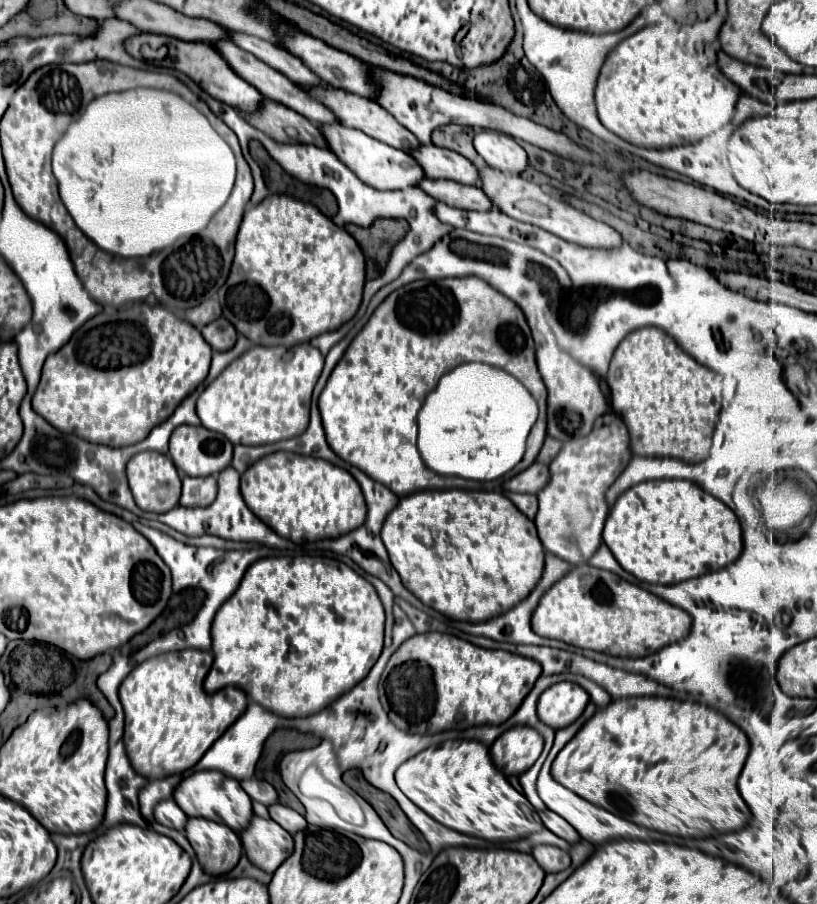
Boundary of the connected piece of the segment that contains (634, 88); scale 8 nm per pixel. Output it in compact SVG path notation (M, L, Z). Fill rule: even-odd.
M664 20L622 40L606 58L596 86L600 122L630 144L672 148L704 138L712 126L712 94L718 80L702 70L680 42L680 26Z

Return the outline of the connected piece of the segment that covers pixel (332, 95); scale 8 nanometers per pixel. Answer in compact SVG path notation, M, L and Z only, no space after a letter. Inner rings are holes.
M340 90L340 92L320 92L320 96L324 96L324 102L326 102L326 104L332 104L332 108L336 108L336 112L340 112L340 116L344 116L344 120L348 120L346 126L350 126L350 128L362 130L362 132L366 132L368 136L372 136L372 138L376 138L376 140L380 140L380 142L386 142L386 144L392 146L392 148L404 150L404 152L408 152L408 154L416 152L416 150L422 146L422 142L420 142L408 128L404 128L388 110L384 110L384 108L382 108L378 102L374 102L374 100L364 100L364 98L360 98L360 96L356 96L356 94L350 94L350 92L346 92L346 90Z

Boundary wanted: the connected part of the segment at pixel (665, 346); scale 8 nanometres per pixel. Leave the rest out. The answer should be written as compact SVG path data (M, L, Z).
M640 328L630 332L612 356L606 382L610 388L610 404L630 430L632 452L636 456L670 456L684 462L700 462L708 456L724 392L736 390L734 380L698 364L660 328Z

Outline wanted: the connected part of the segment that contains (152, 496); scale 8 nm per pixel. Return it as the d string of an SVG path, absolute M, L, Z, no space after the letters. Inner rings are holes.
M140 452L130 458L130 462L126 466L126 474L128 474L128 484L132 490L132 496L142 510L168 512L178 504L182 482L180 482L178 470L176 470L174 462L170 460L170 456L160 454L160 452Z

